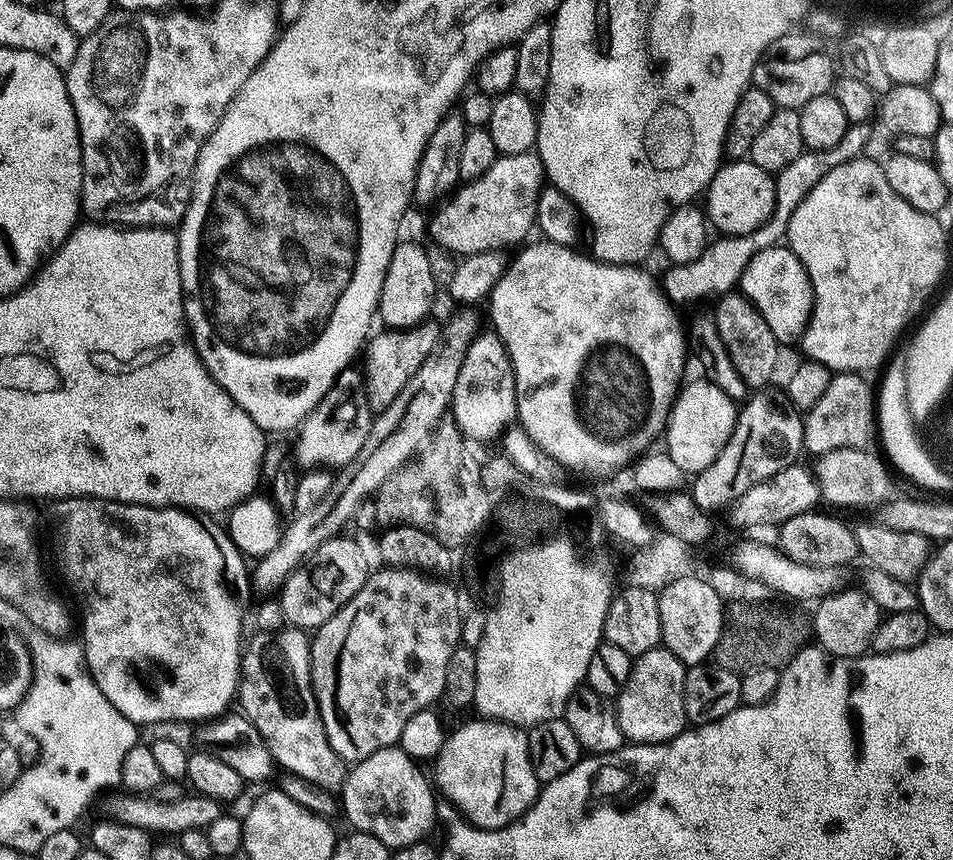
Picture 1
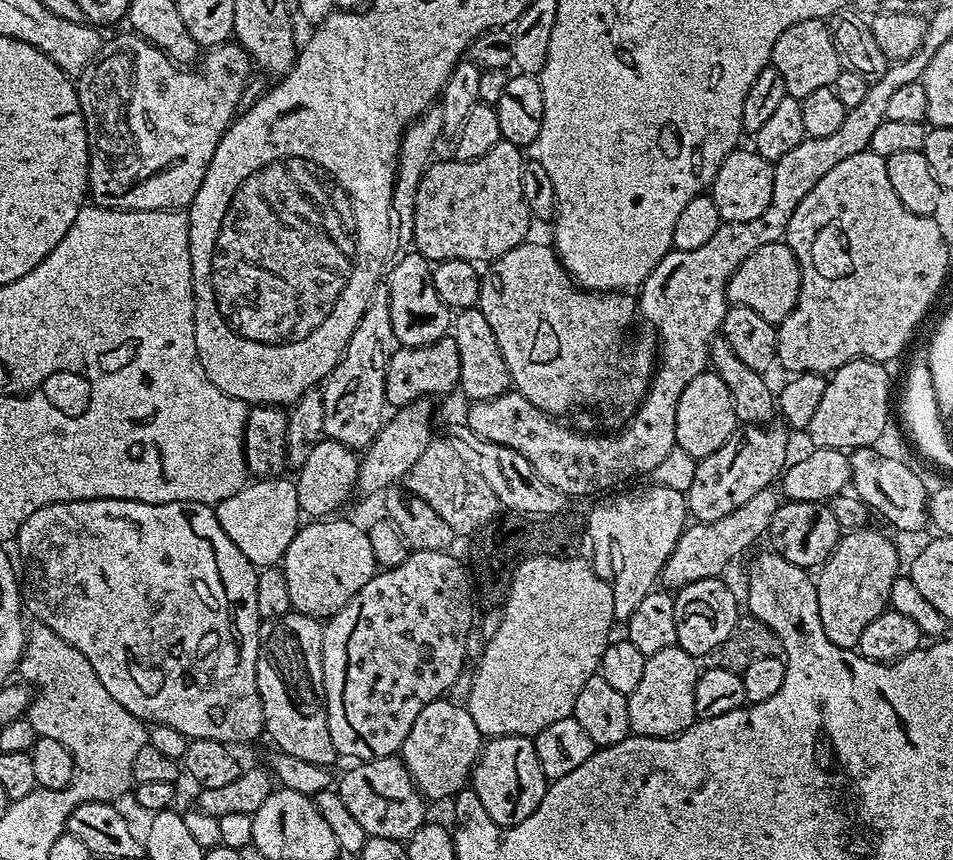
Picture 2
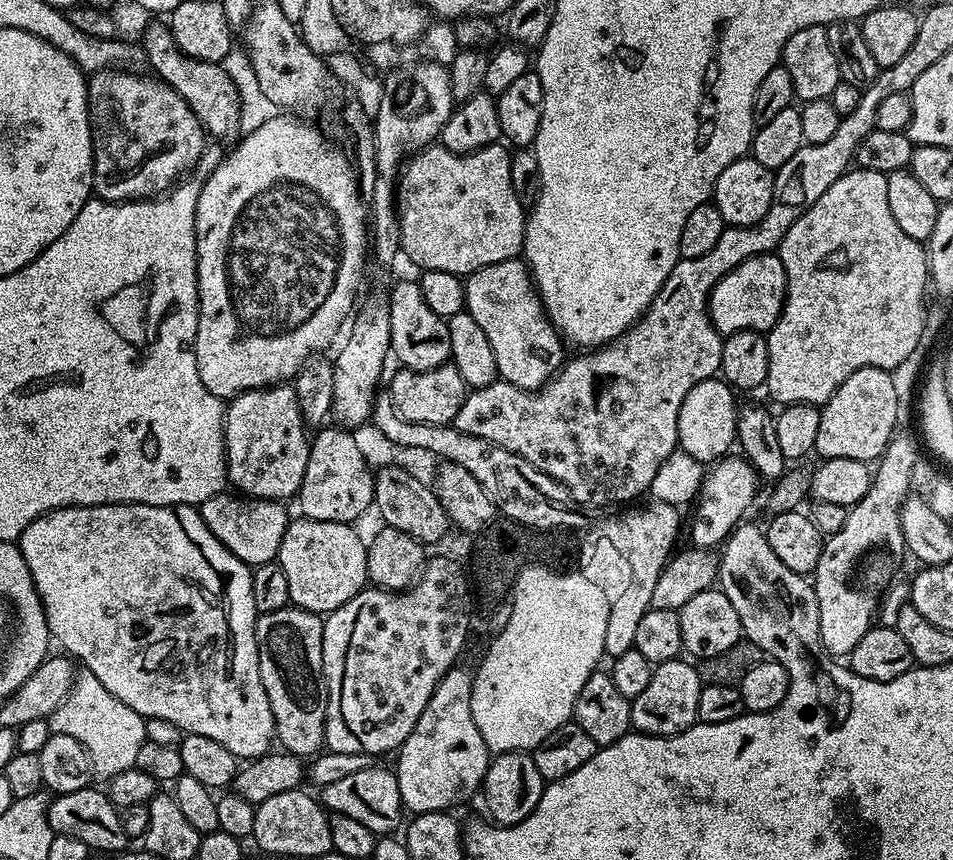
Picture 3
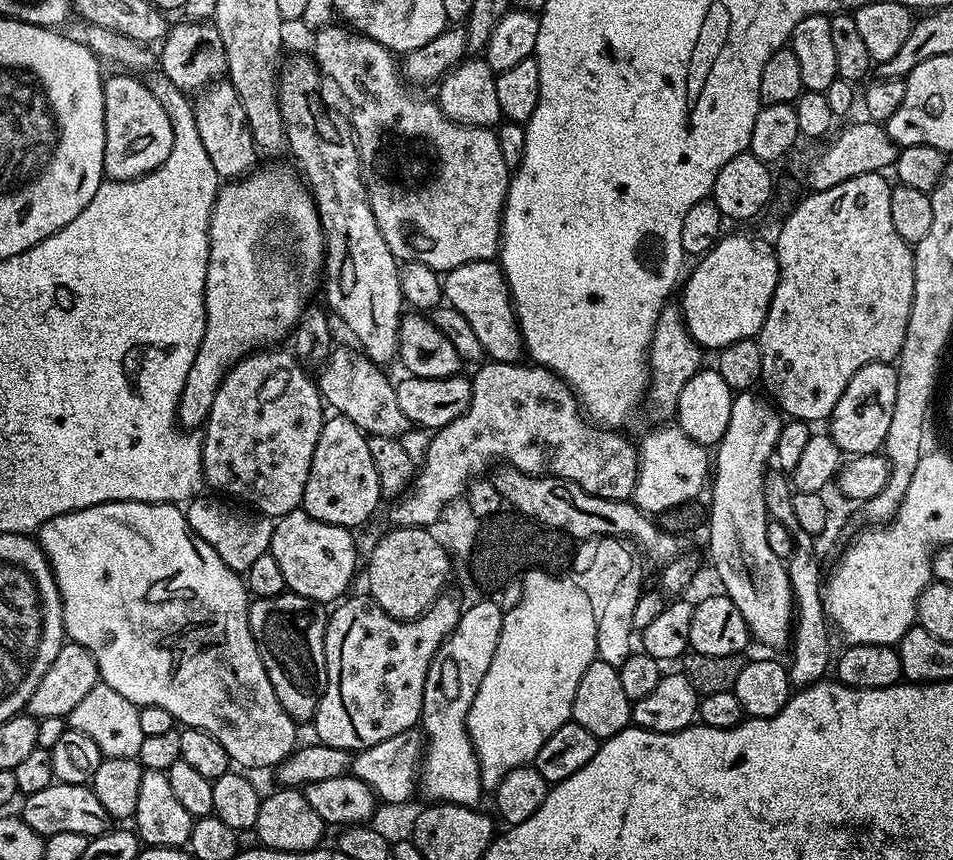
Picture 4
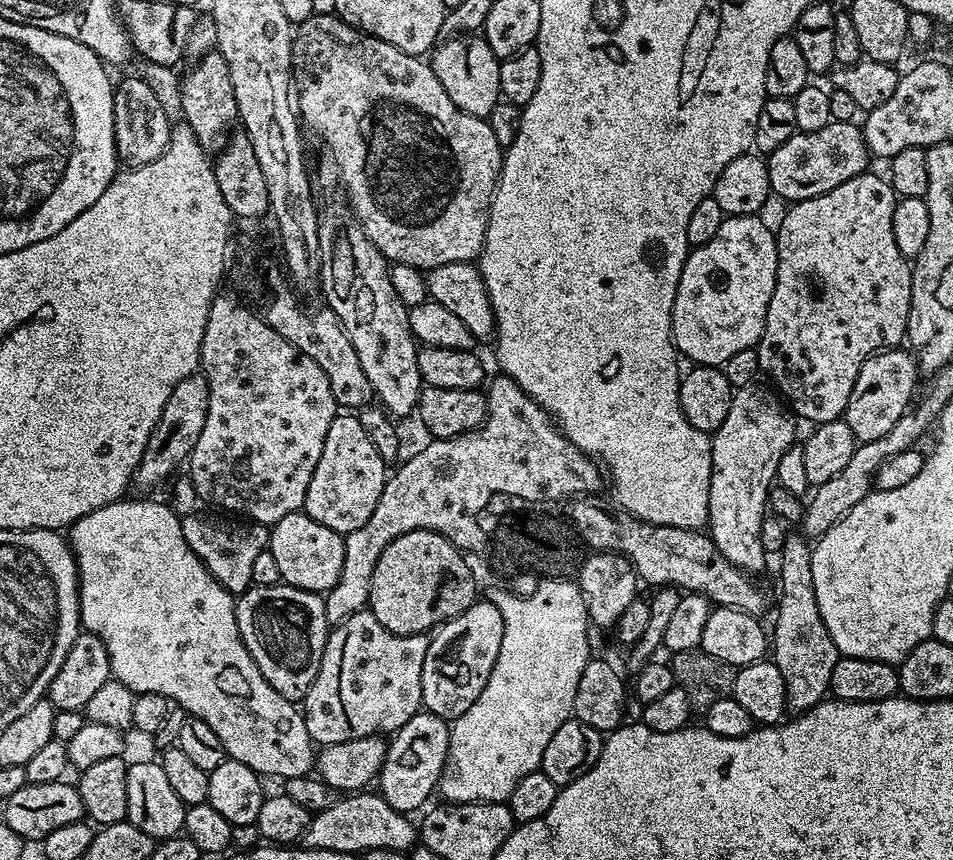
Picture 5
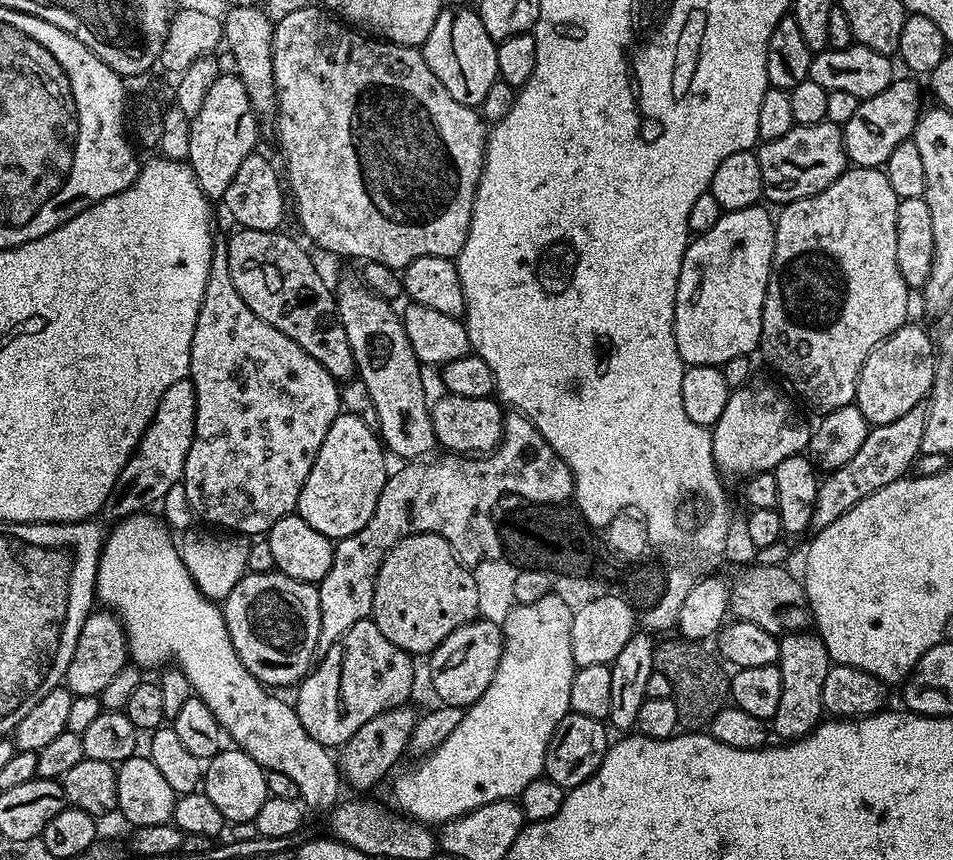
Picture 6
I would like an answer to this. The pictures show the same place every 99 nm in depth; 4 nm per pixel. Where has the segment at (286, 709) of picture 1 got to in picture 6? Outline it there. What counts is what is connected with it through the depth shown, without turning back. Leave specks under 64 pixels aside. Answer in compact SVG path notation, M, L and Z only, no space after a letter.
M275 570L248 572L222 601L222 611L234 650L238 658L242 658L242 666L246 666L261 684L272 690L280 690L276 688L284 688L287 684L296 686L312 671L318 656L316 643L320 633L320 590L317 585L295 580Z

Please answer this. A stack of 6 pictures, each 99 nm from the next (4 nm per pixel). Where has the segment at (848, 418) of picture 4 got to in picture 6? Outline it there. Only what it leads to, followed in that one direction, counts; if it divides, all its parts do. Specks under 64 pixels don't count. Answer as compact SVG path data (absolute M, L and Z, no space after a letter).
M906 322L893 336L887 336L875 350L862 362L862 370L858 372L858 386L856 387L855 406L862 410L862 418L868 420L869 425L875 426L894 422L894 418L902 418L906 410L914 410L914 406L924 404L934 382L937 345L928 337L924 328L919 328L913 322Z

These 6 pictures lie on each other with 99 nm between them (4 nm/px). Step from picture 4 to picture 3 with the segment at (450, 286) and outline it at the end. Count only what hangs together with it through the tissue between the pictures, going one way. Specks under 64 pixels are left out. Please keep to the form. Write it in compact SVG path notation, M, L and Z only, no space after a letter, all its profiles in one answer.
M518 258L498 262L490 268L480 268L467 277L464 284L464 307L474 318L474 322L482 326L486 338L490 338L490 350L494 350L494 362L499 379L529 390L542 387L566 359L564 354L560 355L561 337L549 322L548 315L544 312L544 304L540 300L540 293L533 282L534 277L528 271L527 263Z

